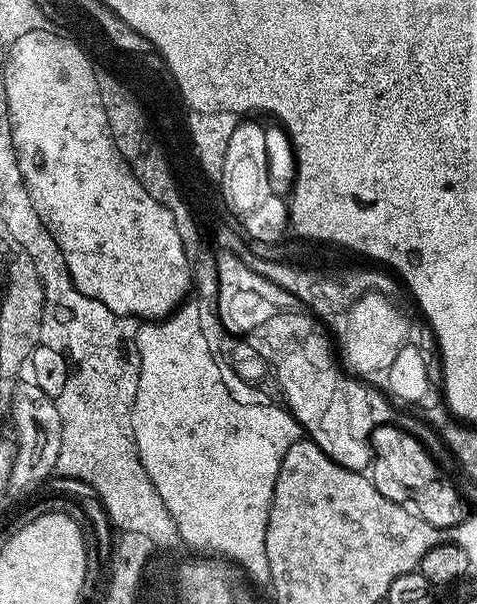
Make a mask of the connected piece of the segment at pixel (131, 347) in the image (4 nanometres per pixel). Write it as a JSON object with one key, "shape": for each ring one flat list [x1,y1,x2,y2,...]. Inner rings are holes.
{"shape":[[77,291,77,297,65,297,65,311,49,311,47,308,43,309,43,313,77,313,77,319,69,319,71,327,69,327,69,341,71,341,71,349,73,352,70,355,75,355,75,361,79,361,79,375,77,379,69,379,67,385,63,385,63,393,55,396,57,401,57,408,59,409,59,421,63,425,63,441,59,445,59,461,57,462,56,474,67,479,78,479,87,485,91,485,91,489,98,497,100,506,105,506,105,511,109,514,111,522,117,526,118,532,131,530,132,532,143,533,144,536,151,537,157,549,162,547,178,546,179,536,177,533,177,526,171,517,171,513,167,509,167,505,163,501,163,497,159,497,159,493,155,489,155,485,151,481,151,477,147,477,147,473,143,469,143,461,137,452,135,445,135,437,133,436,133,426,131,425,131,417,133,416,133,406,135,405,135,393,139,385,139,369,141,362,139,361,139,353,137,352,137,329,139,326,138,320,131,315,117,315,111,309,107,309,107,305,103,305,103,301,95,301,91,297,87,297,82,291]]}

